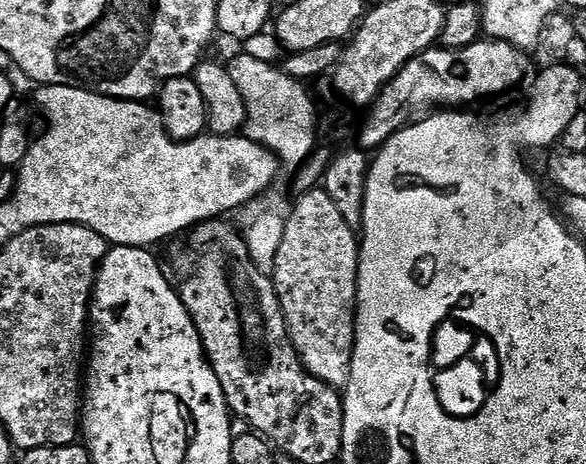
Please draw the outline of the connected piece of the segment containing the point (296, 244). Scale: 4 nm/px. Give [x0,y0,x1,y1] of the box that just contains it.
[272,188,360,387]

